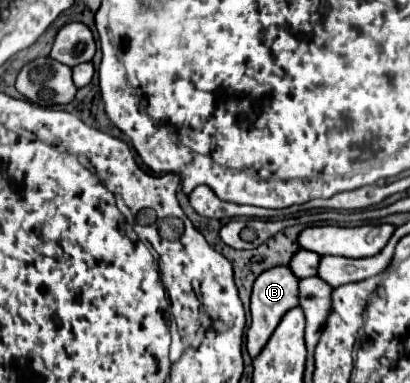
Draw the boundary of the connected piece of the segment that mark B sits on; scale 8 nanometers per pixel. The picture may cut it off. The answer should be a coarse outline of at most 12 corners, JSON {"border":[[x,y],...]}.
{"border":[[288,265],[252,288],[250,357],[258,357],[282,315],[298,305],[300,279]]}

